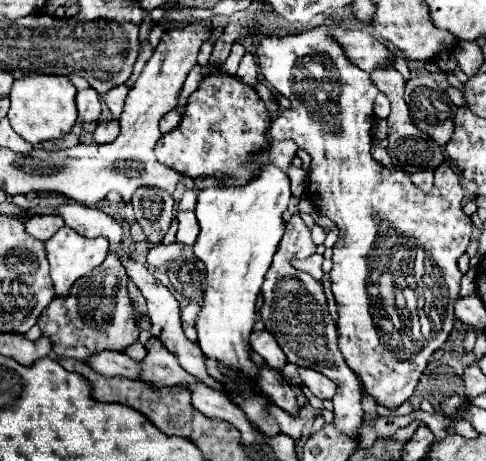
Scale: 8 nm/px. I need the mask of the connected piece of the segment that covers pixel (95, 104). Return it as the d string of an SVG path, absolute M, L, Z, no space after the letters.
M93 88L77 92L77 112L79 112L79 118L85 124L93 124L93 122L99 120L99 116L101 116L101 98Z

